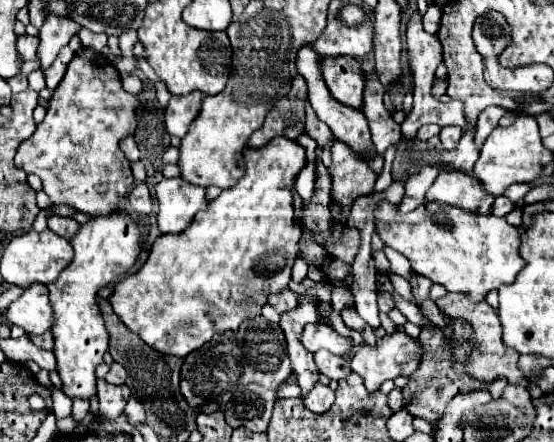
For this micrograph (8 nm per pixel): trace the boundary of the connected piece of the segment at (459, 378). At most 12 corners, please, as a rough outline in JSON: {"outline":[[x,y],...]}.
{"outline":[[450,319],[422,327],[422,363],[404,387],[404,407],[430,423],[458,393],[488,389],[466,373],[472,329]]}

